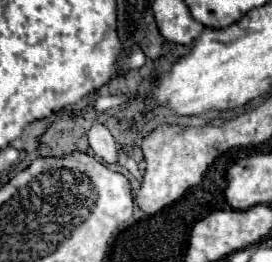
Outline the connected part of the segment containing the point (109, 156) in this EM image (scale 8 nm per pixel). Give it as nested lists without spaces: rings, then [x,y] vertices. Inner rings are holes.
[[[93,125],[89,131],[89,145],[95,151],[95,155],[99,159],[103,159],[103,163],[113,165],[119,161],[119,153],[117,153],[117,143],[111,137],[109,129],[103,125]]]

